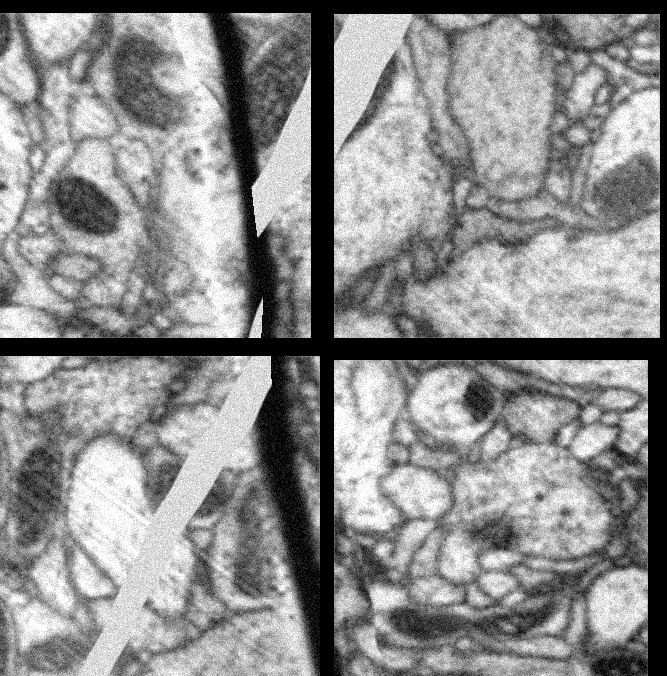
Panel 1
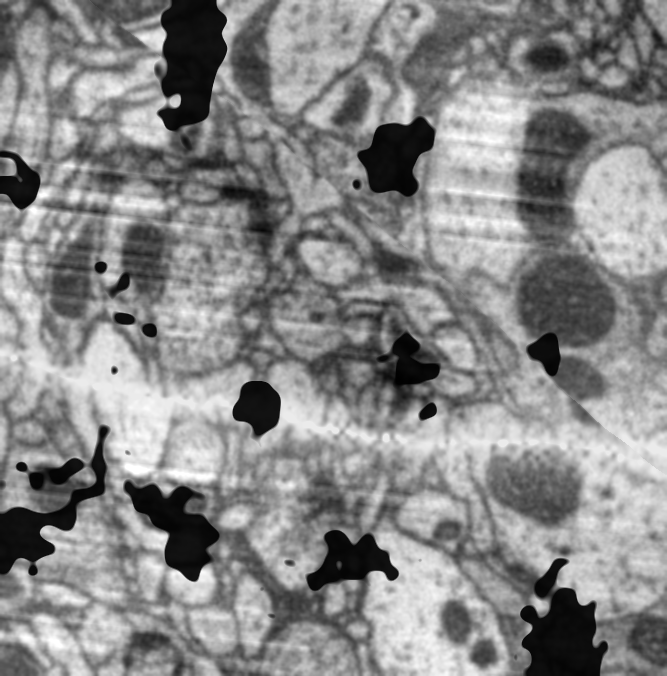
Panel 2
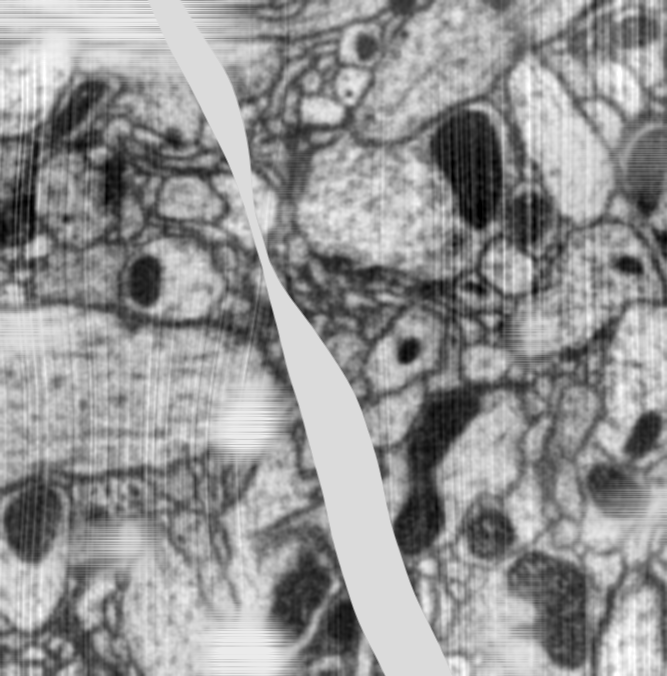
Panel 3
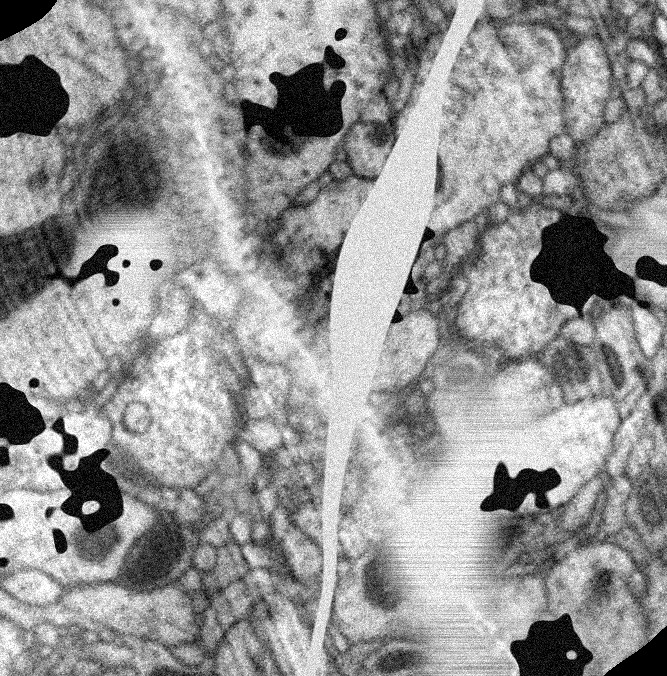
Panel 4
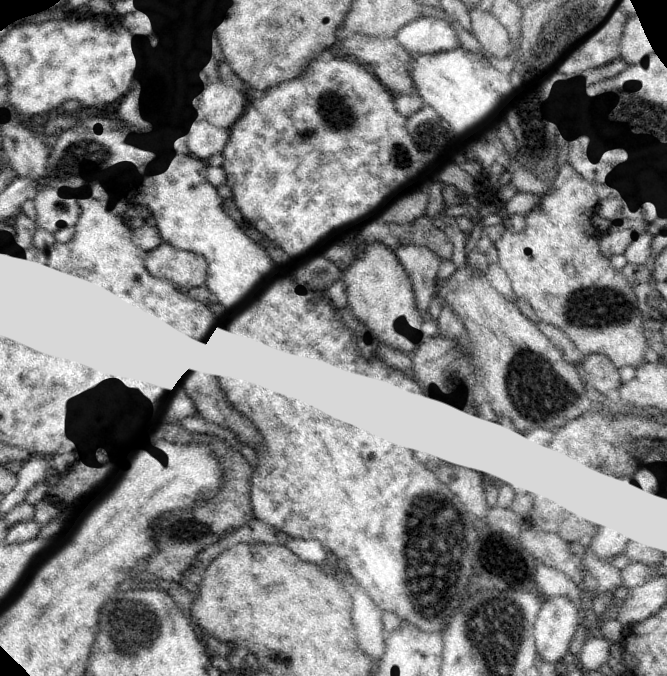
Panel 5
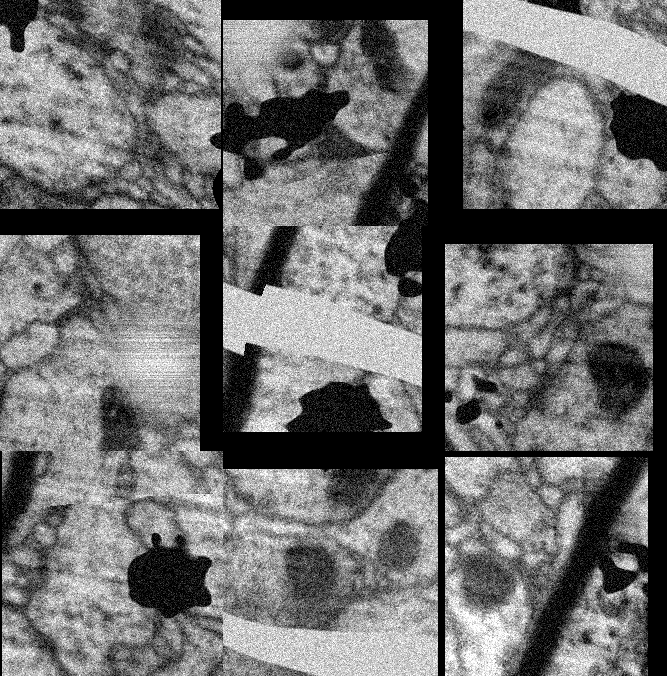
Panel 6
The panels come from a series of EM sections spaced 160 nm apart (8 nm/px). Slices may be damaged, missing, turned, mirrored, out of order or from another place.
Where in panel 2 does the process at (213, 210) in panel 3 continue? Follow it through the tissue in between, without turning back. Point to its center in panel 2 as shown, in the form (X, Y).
(432, 515)

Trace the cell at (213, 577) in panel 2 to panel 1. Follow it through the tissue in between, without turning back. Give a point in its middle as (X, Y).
(93, 584)

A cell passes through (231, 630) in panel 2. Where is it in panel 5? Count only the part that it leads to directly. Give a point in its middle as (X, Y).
(378, 15)

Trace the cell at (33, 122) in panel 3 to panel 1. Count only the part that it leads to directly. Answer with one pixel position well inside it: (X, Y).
(622, 601)

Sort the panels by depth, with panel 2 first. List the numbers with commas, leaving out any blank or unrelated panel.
2, 4, 6, 5, 1, 3

